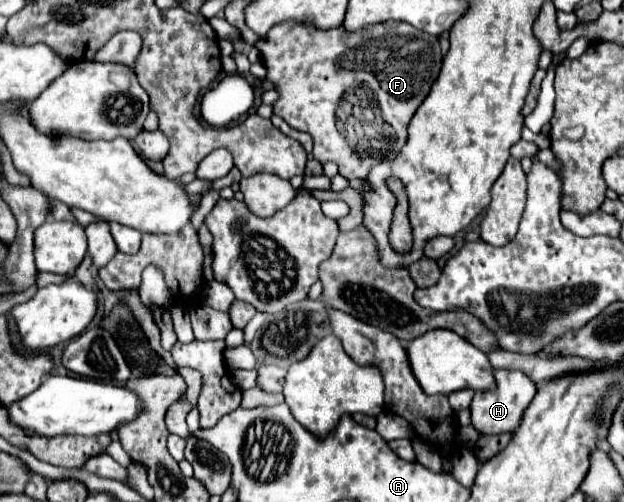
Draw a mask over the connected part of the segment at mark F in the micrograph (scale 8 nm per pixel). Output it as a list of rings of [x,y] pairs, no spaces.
[[[288,20],[272,26],[266,38],[256,42],[256,48],[268,70],[266,80],[274,82],[280,94],[274,104],[274,114],[284,118],[292,128],[308,132],[314,140],[314,158],[320,162],[336,162],[338,172],[348,180],[366,178],[370,166],[392,160],[398,154],[406,142],[408,122],[428,96],[442,66],[438,38],[404,22],[384,22],[348,32],[342,26],[320,30],[314,24]]]

